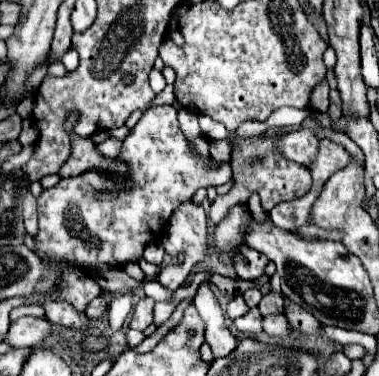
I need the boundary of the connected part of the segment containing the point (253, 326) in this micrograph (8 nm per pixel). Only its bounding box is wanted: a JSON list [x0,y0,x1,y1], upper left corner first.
[235,308,263,334]

